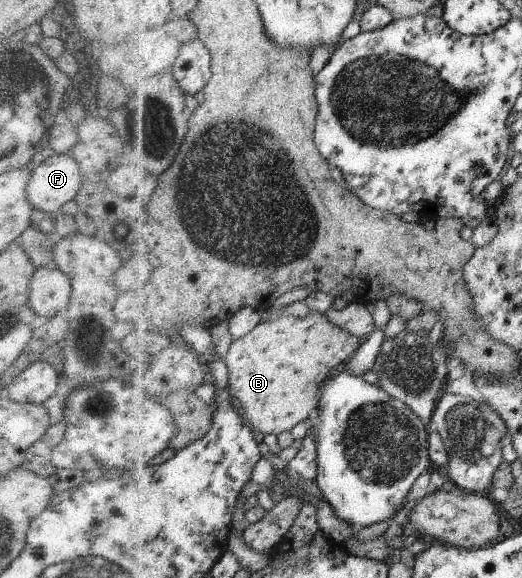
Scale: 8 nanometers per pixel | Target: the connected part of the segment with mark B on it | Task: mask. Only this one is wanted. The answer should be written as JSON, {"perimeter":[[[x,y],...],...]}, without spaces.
{"perimeter":[[[312,312],[308,317],[280,315],[260,324],[246,337],[235,340],[226,362],[231,375],[230,385],[235,401],[259,434],[278,434],[294,429],[298,423],[311,419],[312,413],[321,405],[321,395],[325,382],[332,377],[332,371],[348,362],[363,344],[364,340],[349,330],[338,327],[322,312]]]}

